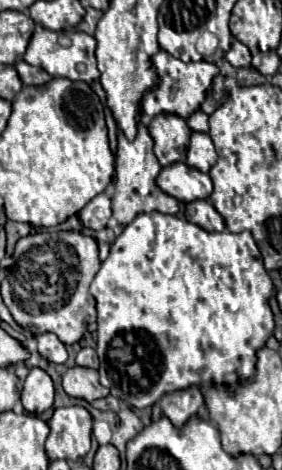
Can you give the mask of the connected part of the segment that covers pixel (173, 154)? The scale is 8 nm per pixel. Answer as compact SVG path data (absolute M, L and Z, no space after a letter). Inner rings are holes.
M170 113L156 115L148 125L148 133L154 141L154 155L162 167L186 159L186 147L192 131L182 117Z

